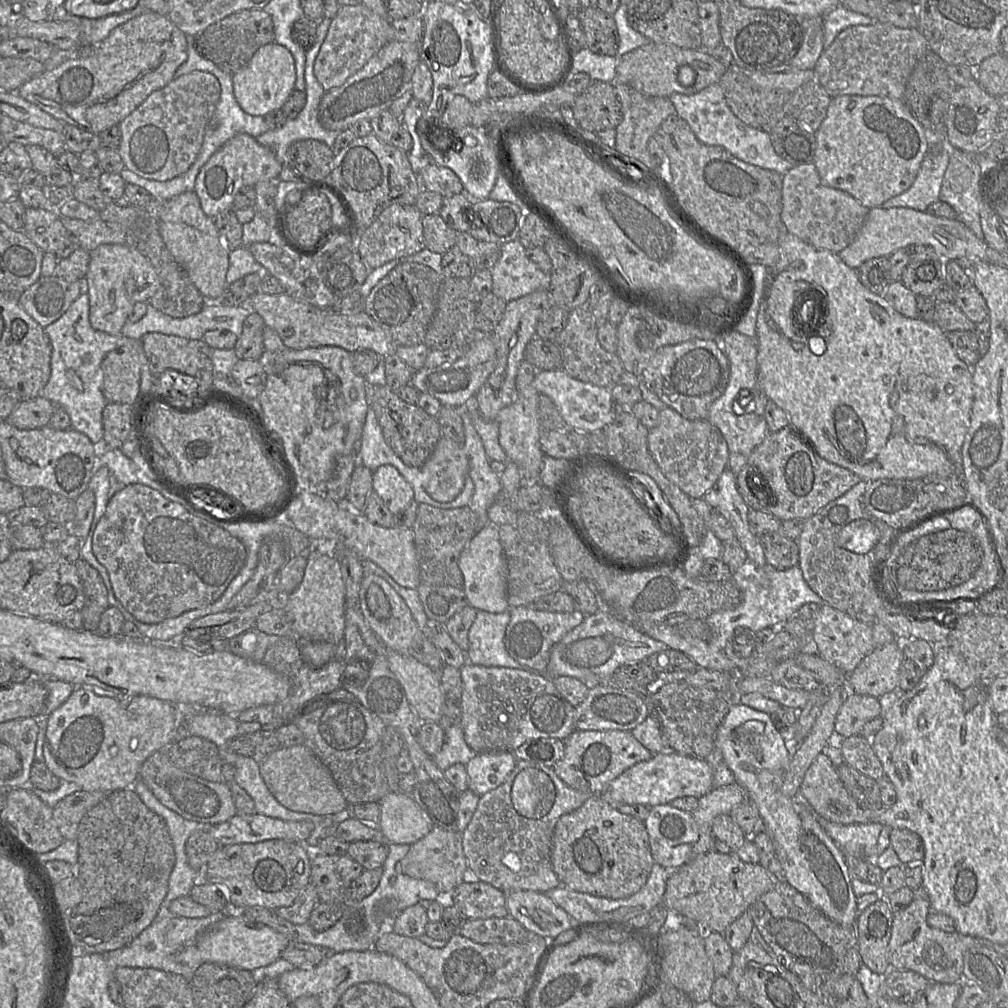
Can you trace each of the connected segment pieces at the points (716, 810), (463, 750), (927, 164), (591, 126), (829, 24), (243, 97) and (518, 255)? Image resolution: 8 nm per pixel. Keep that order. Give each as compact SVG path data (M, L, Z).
M736 782L711 789L698 798L697 807L691 812L699 829L699 838L692 847L692 858L713 850L711 828L714 818L729 814L735 806L745 801L746 793Z
M443 716L439 721L445 731L445 740L440 751L431 756L441 771L460 763L466 765L477 753L465 741L460 719L451 719Z
M930 137L930 150L925 155L925 157L922 161L922 164L920 166L919 172L918 172L914 182L912 183L912 185L903 193L885 201L880 207L882 207L884 209L890 209L890 208L894 208L894 207L906 207L906 208L911 208L911 209L914 209L914 210L917 210L920 212L925 212L927 207L930 204L939 201L942 180L943 180L945 171L948 167L950 154L951 154L951 149L949 148L949 144L948 144L948 146L931 148L931 137Z
M592 80L588 87L576 96L572 110L578 125L591 132L615 129L622 120L621 104L615 93L614 83L610 82Z
M842 5L823 16L824 50L829 48L837 35L851 26L867 26L875 22L868 16L853 12Z
M272 42L261 47L247 65L232 75L234 95L240 107L248 114L264 117L282 108L295 90L296 69L291 52Z
M516 239L501 244L498 261L490 269L492 293L505 302L537 290L549 293L549 274L542 271L525 254L526 248Z

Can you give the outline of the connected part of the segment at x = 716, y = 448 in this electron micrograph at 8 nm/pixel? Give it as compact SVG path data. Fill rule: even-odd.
M670 407L660 411L658 425L649 429L648 449L665 477L691 499L702 498L714 486L730 455L716 426L708 420L688 420Z

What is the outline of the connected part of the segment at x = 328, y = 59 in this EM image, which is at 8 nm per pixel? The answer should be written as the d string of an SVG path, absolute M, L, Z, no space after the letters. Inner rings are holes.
M364 4L341 6L331 20L328 33L314 63L314 74L325 91L340 87L384 46L394 40L389 18L382 18Z

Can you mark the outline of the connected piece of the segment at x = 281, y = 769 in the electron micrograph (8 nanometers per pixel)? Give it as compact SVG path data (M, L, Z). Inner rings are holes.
M304 744L279 749L259 758L259 771L276 800L295 812L331 815L348 812L349 803L334 781L329 769Z

